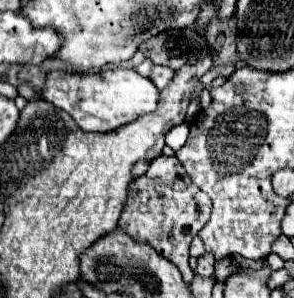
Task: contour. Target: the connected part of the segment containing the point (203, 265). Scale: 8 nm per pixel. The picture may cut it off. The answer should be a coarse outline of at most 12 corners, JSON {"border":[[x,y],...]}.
{"border":[[204,254],[198,258],[198,274],[214,274],[214,256]]}

